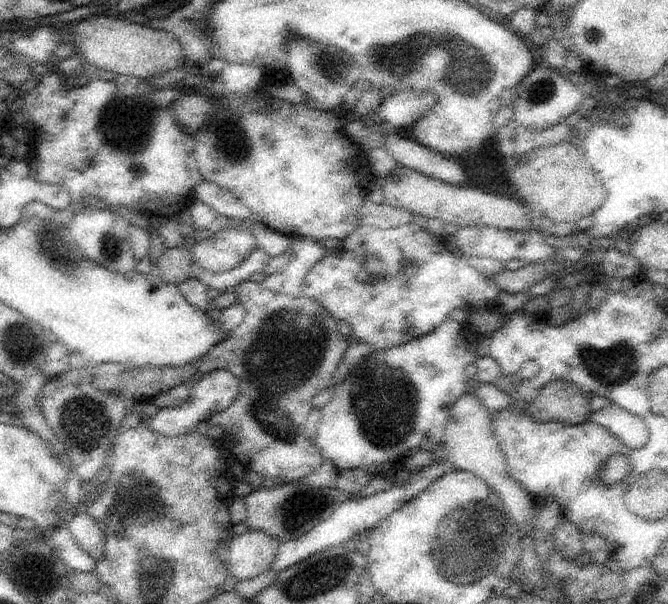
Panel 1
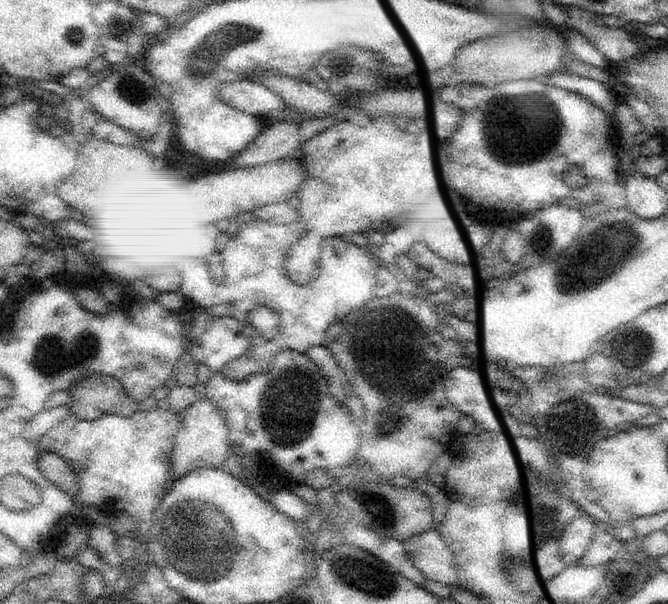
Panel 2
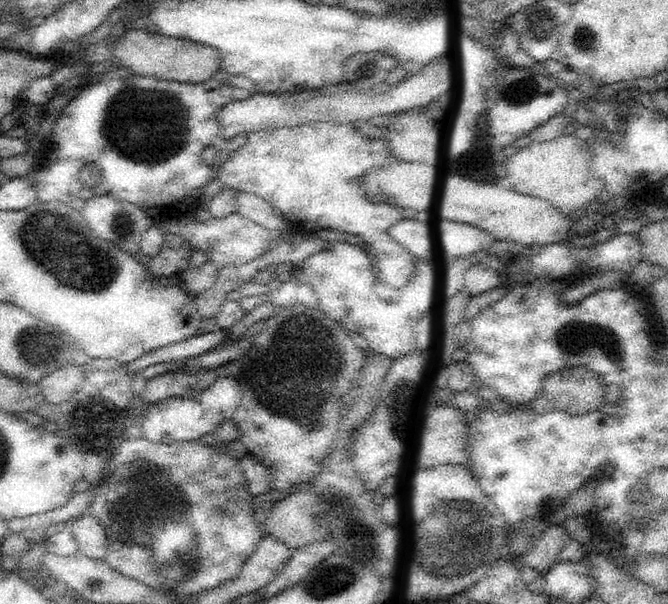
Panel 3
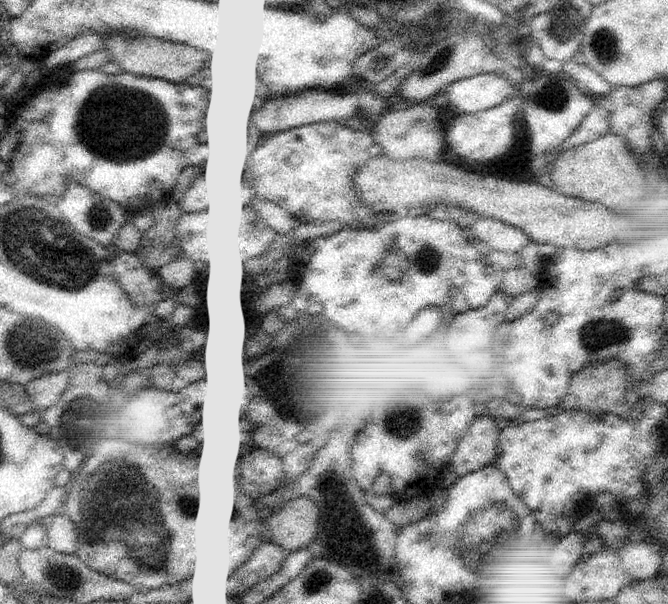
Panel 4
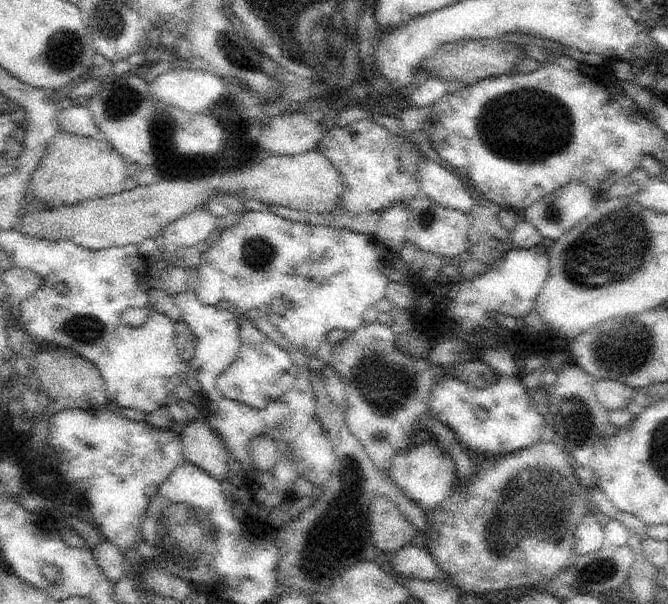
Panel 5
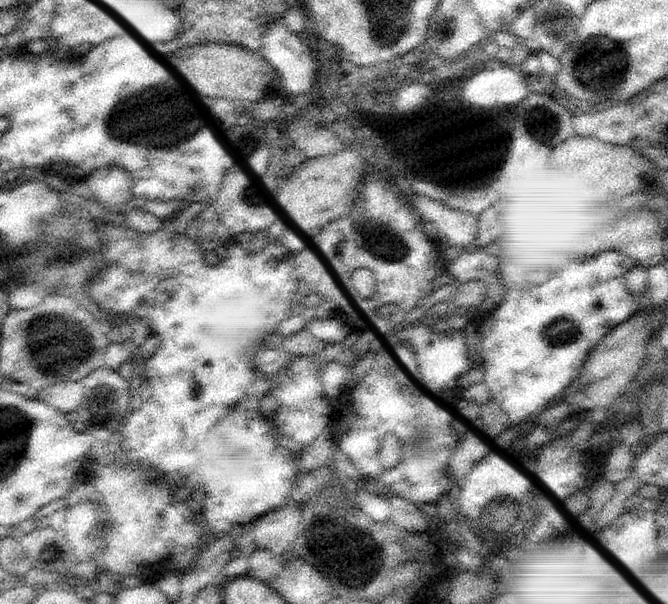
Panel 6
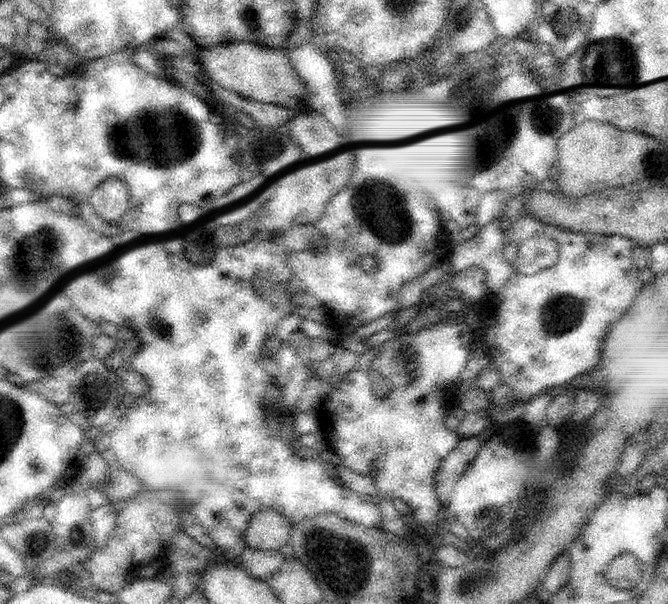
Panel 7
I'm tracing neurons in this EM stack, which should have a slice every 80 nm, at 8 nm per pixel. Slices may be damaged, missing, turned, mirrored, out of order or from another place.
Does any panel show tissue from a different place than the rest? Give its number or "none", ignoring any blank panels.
none

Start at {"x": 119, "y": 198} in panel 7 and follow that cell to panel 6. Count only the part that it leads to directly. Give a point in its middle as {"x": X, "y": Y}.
{"x": 111, "y": 186}

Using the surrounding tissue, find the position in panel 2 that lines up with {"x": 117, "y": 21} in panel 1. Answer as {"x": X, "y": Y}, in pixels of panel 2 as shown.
{"x": 536, "y": 25}

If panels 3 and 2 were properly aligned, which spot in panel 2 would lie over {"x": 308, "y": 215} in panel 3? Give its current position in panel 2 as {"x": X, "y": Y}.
{"x": 383, "y": 211}

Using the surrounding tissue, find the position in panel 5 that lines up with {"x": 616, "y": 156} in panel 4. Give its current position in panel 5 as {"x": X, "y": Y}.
{"x": 67, "y": 155}

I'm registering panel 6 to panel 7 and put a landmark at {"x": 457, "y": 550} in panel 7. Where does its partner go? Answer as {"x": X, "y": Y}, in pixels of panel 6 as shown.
{"x": 469, "y": 543}

